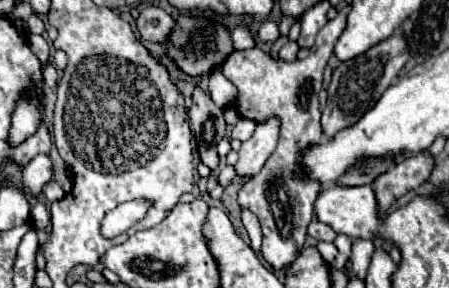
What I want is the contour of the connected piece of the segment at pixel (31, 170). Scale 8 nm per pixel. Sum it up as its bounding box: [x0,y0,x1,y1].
[23,155,53,197]

